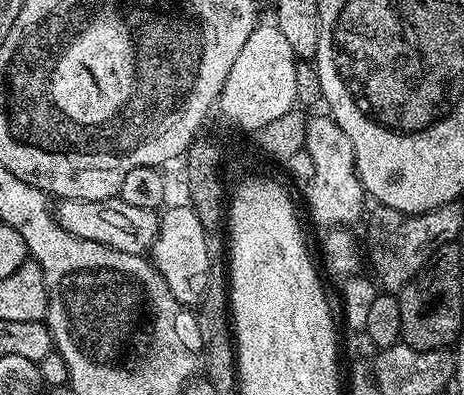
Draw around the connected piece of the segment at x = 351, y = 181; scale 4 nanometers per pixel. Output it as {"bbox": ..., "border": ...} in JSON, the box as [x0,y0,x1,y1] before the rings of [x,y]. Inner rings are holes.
{"bbox":[304,117,368,227],"border":[[[310,117],[305,122],[304,148],[312,157],[312,167],[316,167],[314,183],[309,190],[310,213],[314,216],[315,223],[326,225],[325,227],[350,227],[353,226],[353,221],[361,222],[362,208],[368,204],[368,198],[356,171],[352,139],[340,131],[333,117]]]}

